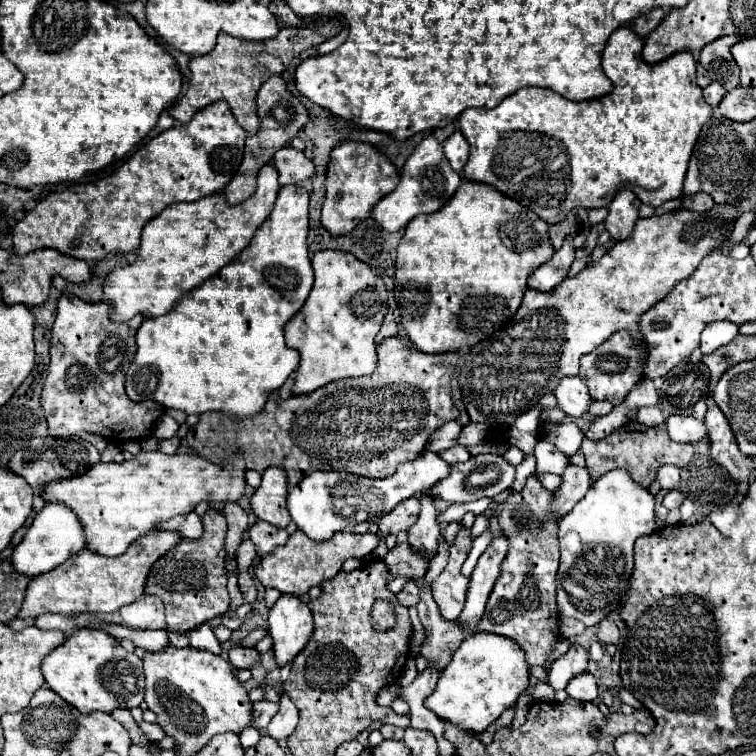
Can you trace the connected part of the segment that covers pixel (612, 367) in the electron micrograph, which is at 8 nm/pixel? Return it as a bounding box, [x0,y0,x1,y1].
[580,330,648,406]

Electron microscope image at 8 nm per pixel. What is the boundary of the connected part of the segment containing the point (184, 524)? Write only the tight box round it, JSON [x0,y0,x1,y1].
[156,512,202,538]

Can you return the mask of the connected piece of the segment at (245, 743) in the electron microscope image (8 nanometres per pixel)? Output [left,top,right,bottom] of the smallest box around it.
[240,727,261,750]

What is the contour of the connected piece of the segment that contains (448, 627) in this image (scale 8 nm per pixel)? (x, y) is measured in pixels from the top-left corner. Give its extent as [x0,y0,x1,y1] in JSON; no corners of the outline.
[414,582,464,670]

